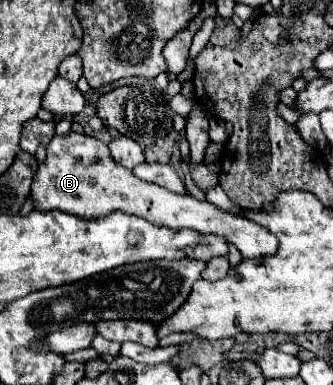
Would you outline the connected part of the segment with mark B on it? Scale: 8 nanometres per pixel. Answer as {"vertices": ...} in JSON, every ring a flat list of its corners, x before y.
{"vertices":[[67,133,53,137,47,145,47,159,37,167,31,183,31,201,37,211,63,211,81,219,101,219,113,211,131,213,147,219,153,225,173,231,193,229,201,235,217,235,235,245,245,259,263,257,263,253,277,251,277,239,269,231,261,229,253,221,235,213,223,213,207,201,199,201,193,195,171,193,159,185,137,179,129,169,117,165,109,157,109,149,99,139,79,133]]}

